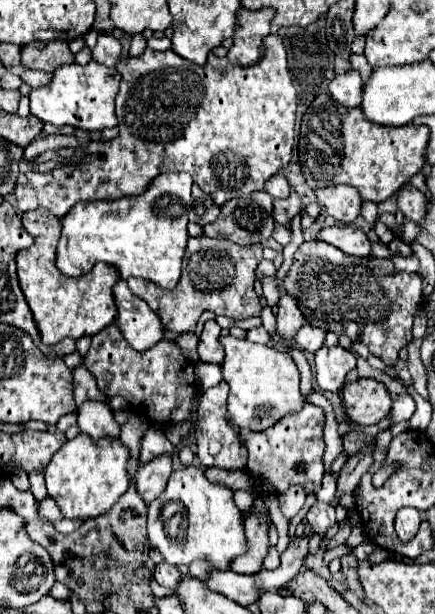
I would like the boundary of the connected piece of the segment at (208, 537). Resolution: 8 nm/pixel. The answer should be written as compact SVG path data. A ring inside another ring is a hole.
M183 467L183 469L173 471L165 493L147 505L147 509L149 509L147 533L149 533L149 541L153 547L155 547L155 535L157 535L157 539L159 537L169 539L165 533L163 511L165 511L165 505L169 505L171 501L177 501L179 507L183 507L187 513L187 539L185 539L183 547L157 547L161 551L161 555L165 557L165 561L181 567L181 565L189 565L197 559L205 559L205 561L213 563L215 569L229 571L229 563L237 555L243 555L247 549L245 531L243 531L243 513L239 511L239 507L233 501L233 491L225 483L209 481L203 475L203 471L197 467Z

